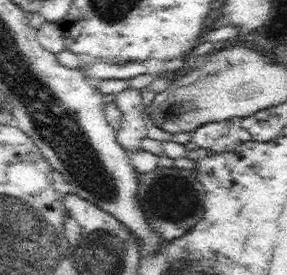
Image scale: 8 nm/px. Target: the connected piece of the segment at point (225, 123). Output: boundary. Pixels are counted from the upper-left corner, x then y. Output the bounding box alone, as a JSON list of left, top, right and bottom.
[190,117,254,153]

